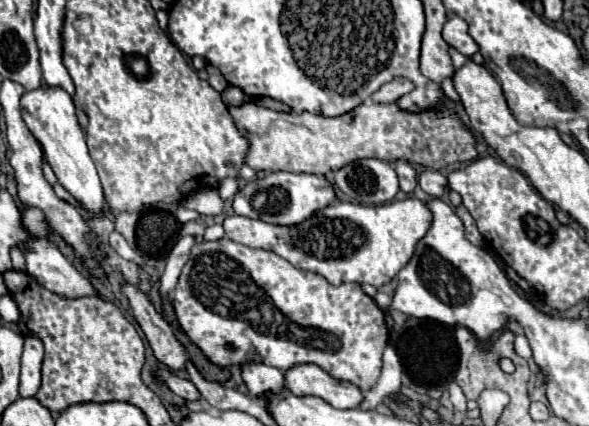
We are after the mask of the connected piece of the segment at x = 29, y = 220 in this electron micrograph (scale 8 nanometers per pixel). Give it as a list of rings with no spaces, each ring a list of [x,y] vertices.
[[[23,208],[21,216],[23,216],[25,226],[27,226],[35,236],[41,236],[41,238],[43,238],[43,236],[49,234],[49,226],[47,226],[47,220],[45,220],[45,216],[41,214],[41,210],[37,210],[37,208]]]

